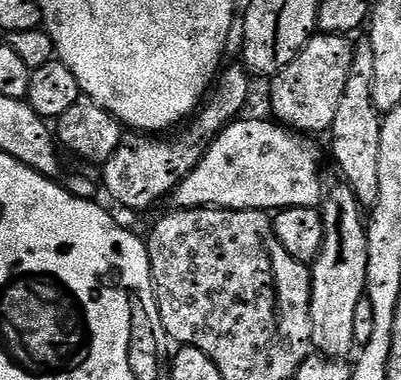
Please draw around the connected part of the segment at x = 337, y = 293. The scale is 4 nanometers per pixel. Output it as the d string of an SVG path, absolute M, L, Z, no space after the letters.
M345 185L329 188L328 194L320 204L322 224L324 225L324 241L318 258L312 264L312 301L310 312L312 313L312 337L314 347L325 358L345 360L350 350L355 350L354 318L356 305L366 294L366 274L368 273L368 241L366 240L366 223L363 212L353 191Z

